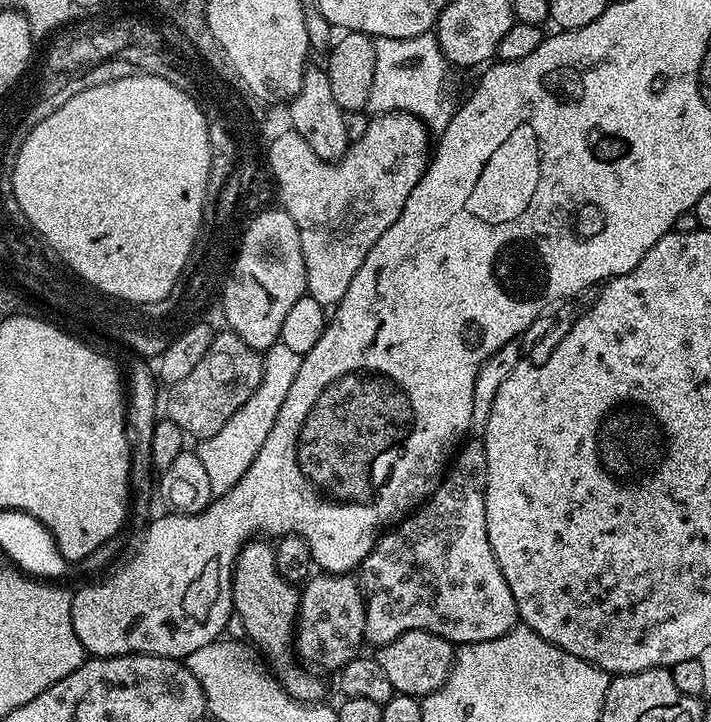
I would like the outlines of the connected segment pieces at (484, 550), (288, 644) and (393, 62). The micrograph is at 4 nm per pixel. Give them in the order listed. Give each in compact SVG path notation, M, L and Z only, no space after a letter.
M469 439L455 453L444 479L432 491L432 495L415 512L405 516L376 541L372 552L358 569L358 580L362 585L366 606L364 639L369 645L389 644L403 632L422 630L438 634L454 646L459 646L502 638L502 634L517 627L514 594L510 594L510 586L506 586L506 578L488 541L484 505L487 485L483 439Z
M267 539L249 540L236 556L236 569L232 572L233 613L238 620L240 616L240 624L244 627L245 634L249 636L247 639L255 645L258 652L260 647L259 655L274 669L274 675L284 687L284 692L302 701L303 704L314 704L325 699L324 684L316 677L319 675L315 671L301 666L294 659L294 637L300 593L301 589L279 572L276 565L276 549Z
M423 32L414 38L379 37L376 40L374 86L370 86L367 111L372 114L409 112L433 133L439 134L450 122L454 111L454 104L444 93L448 71L449 65L432 32Z

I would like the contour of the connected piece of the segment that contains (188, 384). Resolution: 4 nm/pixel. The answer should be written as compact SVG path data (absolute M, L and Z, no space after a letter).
M231 330L223 331L217 331L213 335L210 342L210 350L204 355L202 362L198 362L198 366L194 366L194 370L190 375L182 378L182 382L171 385L167 389L167 419L173 420L189 437L196 436L195 439L197 441L205 440L214 434L218 434L218 430L222 430L222 426L226 426L226 422L230 422L230 418L234 418L236 411L258 390L258 386L262 382L263 355L257 349L246 346L246 342L242 342L242 338L238 333Z

